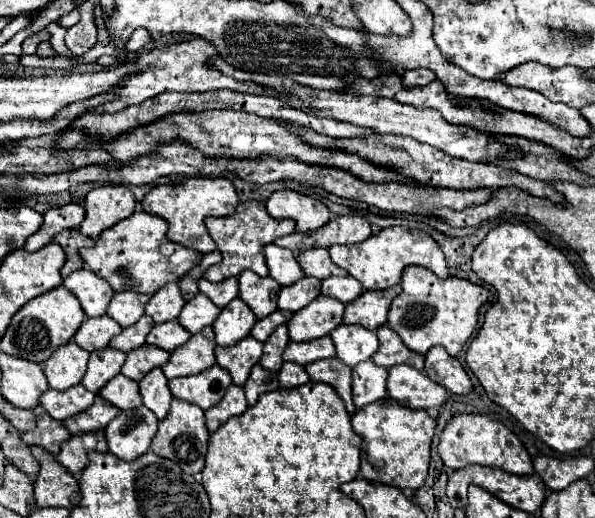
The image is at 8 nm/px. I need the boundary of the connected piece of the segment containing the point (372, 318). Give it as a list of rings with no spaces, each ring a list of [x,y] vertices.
[[[395,285],[385,291],[363,291],[361,297],[351,301],[345,307],[343,323],[347,325],[363,325],[365,329],[375,331],[379,325],[387,321],[387,313],[391,307],[391,301],[401,293],[401,285]]]

